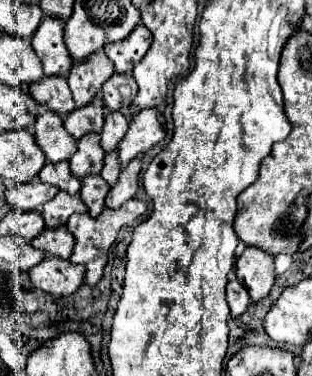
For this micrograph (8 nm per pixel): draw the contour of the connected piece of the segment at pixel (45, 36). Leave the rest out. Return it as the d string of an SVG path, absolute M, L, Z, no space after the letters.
M45 17L33 35L33 49L39 55L47 77L67 77L69 69L73 67L73 59L69 57L69 51L63 43L63 27L65 23L61 19Z

